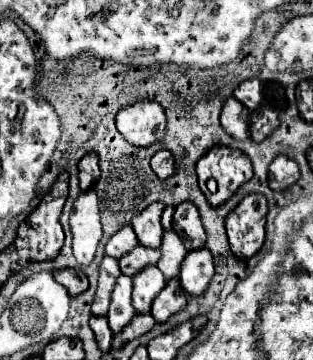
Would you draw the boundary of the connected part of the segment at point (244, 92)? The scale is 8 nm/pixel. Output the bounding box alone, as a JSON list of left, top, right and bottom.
[234,79,262,109]

